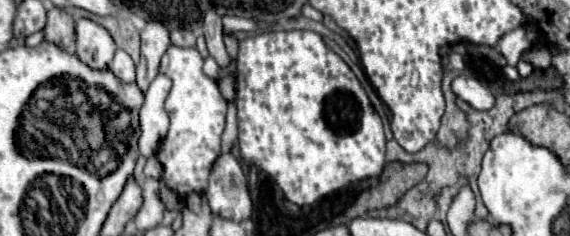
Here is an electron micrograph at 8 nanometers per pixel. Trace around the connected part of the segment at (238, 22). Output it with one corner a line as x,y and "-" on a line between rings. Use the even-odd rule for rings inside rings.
222,17
224,23
224,33
238,33
238,31
256,31
256,21
254,19
244,19
244,17

